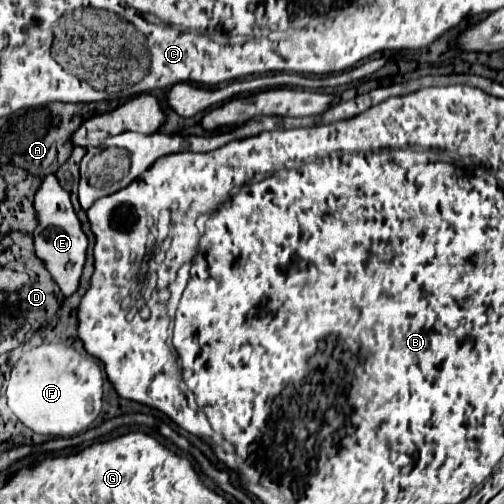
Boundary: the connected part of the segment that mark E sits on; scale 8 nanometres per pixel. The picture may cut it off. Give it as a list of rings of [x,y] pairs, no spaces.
[[[53,174],[43,178],[39,190],[35,192],[33,204],[35,204],[35,218],[37,218],[37,228],[33,230],[35,254],[39,260],[43,260],[45,268],[49,270],[53,282],[59,286],[63,296],[69,296],[79,286],[79,276],[81,276],[81,270],[85,264],[87,236],[81,230],[81,224],[71,206],[69,194],[59,186],[59,182]]]

